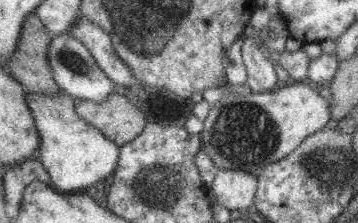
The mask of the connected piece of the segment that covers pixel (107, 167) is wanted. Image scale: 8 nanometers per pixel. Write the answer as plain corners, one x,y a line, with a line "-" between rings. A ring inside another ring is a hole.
60,90
54,94
27,92
26,105
38,133
36,158
48,173
49,184
62,193
85,192
91,185
110,176
118,162
119,145
82,120
75,113
73,104
73,99

